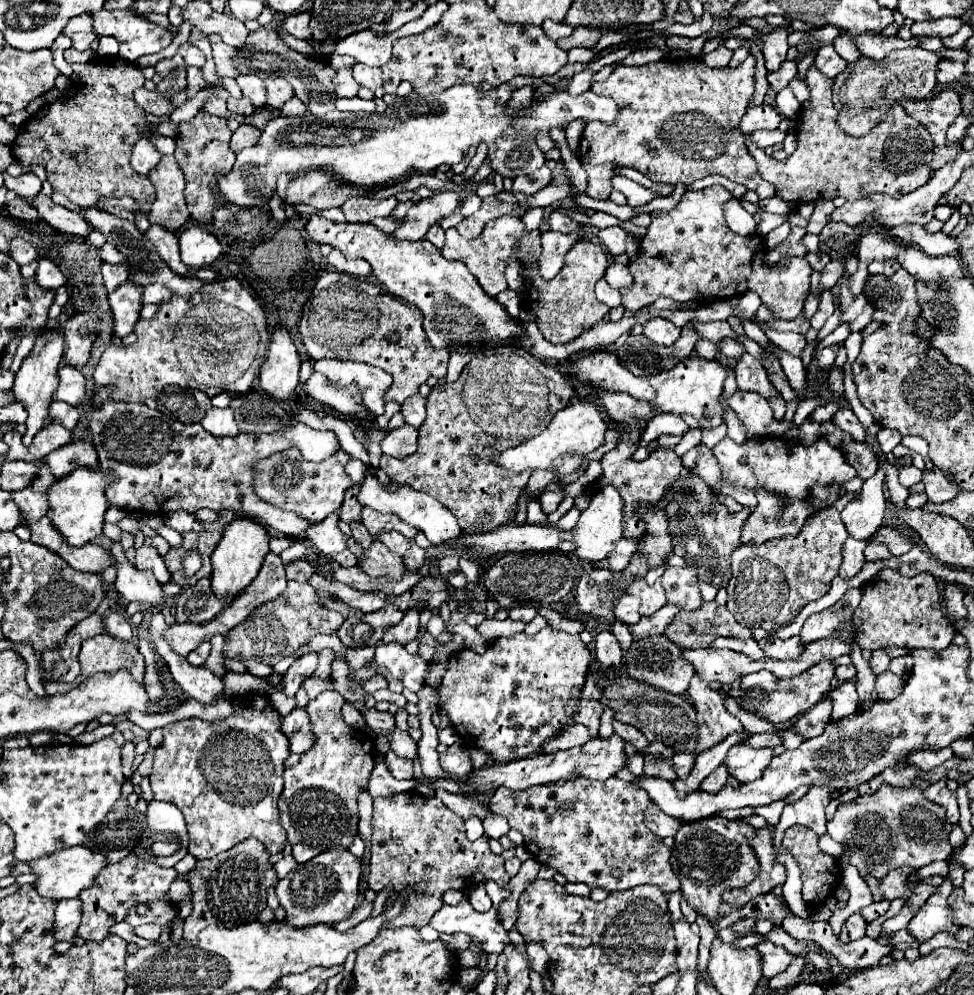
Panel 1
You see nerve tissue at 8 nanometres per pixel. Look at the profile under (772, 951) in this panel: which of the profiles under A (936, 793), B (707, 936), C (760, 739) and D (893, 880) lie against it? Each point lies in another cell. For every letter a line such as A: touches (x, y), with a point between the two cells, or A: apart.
A: apart
B: apart
C: apart
D: apart

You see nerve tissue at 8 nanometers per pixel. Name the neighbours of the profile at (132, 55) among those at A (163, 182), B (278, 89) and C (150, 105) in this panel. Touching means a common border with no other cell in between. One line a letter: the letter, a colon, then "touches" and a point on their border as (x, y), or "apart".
A: apart
B: apart
C: apart

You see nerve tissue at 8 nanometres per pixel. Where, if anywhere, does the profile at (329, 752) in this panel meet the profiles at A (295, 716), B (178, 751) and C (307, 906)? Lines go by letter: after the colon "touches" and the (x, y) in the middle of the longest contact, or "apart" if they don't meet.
A: touches (312, 730)
B: touches (278, 807)
C: touches (323, 852)

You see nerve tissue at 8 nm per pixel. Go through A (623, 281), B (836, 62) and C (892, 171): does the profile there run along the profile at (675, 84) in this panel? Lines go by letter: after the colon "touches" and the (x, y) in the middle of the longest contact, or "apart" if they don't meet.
A: apart
B: apart
C: touches (757, 168)

